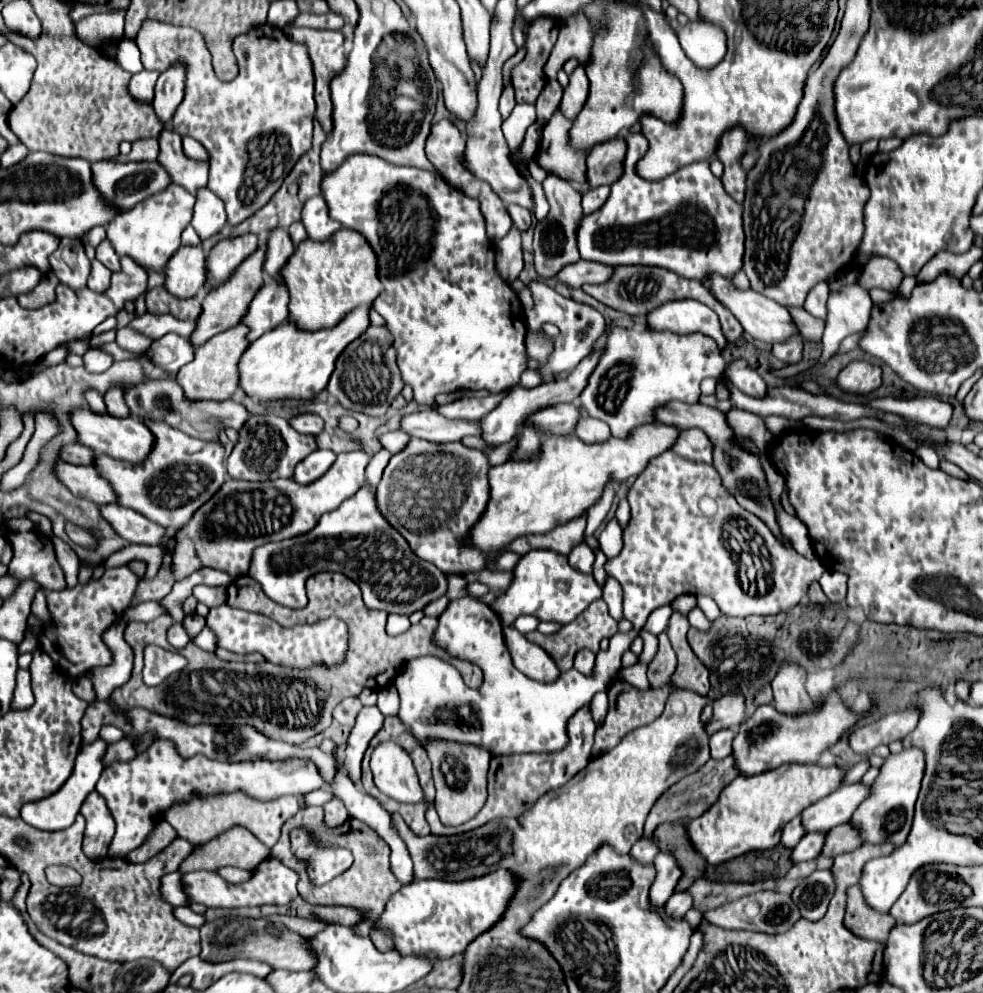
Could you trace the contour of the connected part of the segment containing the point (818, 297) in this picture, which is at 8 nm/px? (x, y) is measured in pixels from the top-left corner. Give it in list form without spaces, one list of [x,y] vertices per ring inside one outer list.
[[[816,284],[816,288],[812,288],[812,292],[808,292],[804,310],[808,310],[810,314],[818,316],[818,318],[826,318],[826,300],[828,300],[828,284]]]

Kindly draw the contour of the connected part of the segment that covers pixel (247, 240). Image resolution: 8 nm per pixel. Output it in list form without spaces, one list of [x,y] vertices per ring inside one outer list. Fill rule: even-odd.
[[[248,232],[236,238],[220,240],[206,258],[208,280],[204,282],[202,292],[210,292],[232,276],[232,272],[258,248],[258,236]]]

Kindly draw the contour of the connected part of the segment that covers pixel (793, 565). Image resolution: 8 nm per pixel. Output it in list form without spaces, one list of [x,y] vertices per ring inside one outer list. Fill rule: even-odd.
[[[662,452],[648,464],[648,468],[636,478],[628,492],[628,502],[632,508],[630,522],[624,530],[624,548],[622,552],[606,562],[608,576],[616,578],[624,590],[624,618],[640,630],[648,618],[648,614],[658,608],[670,604],[680,594],[692,596],[710,596],[724,616],[750,616],[750,614],[778,614],[794,608],[806,596],[806,590],[812,582],[816,582],[824,574],[824,564],[820,560],[806,560],[792,548],[782,548],[780,542],[774,542],[774,582],[762,596],[748,596],[738,580],[738,566],[732,562],[728,550],[722,546],[722,530],[724,524],[734,518],[734,508],[738,508],[732,494],[722,486],[720,476],[710,464],[698,464],[680,458],[674,452]],[[702,496],[710,496],[718,504],[718,512],[714,516],[704,516],[698,508],[698,500]]]

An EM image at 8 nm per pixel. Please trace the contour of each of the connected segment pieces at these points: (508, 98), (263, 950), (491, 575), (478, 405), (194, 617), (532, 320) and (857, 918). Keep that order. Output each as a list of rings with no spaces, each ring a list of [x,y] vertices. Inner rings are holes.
[[[508,84],[508,86],[502,90],[502,96],[500,96],[500,114],[502,114],[504,120],[510,116],[514,104],[516,104],[516,102],[514,102],[514,90],[512,90],[512,86]]]
[[[230,918],[230,920],[216,920],[208,922],[200,928],[200,944],[202,944],[202,958],[206,962],[228,962],[234,958],[256,960],[272,966],[274,970],[312,970],[314,956],[304,946],[304,938],[296,936],[294,932],[286,932],[282,938],[270,938],[264,932],[264,924],[268,918]]]
[[[482,568],[480,572],[466,572],[464,574],[464,578],[468,580],[468,582],[482,582],[482,584],[486,584],[494,594],[500,594],[502,590],[506,590],[508,586],[510,586],[510,582],[512,582],[512,572],[502,572],[502,570],[494,570],[494,572],[490,572],[490,570],[486,570],[486,568]]]
[[[504,392],[486,398],[460,398],[446,406],[438,406],[438,412],[450,420],[480,420],[504,398]]]
[[[188,614],[188,616],[184,618],[184,630],[188,632],[190,638],[192,638],[192,636],[198,636],[204,626],[206,626],[206,622],[204,622],[204,618],[198,616],[198,614]]]
[[[532,280],[528,284],[528,290],[532,292],[532,298],[534,298],[532,310],[526,312],[528,328],[530,330],[542,328],[544,322],[552,322],[552,324],[556,324],[560,328],[560,334],[554,340],[554,350],[552,350],[552,354],[550,354],[550,358],[546,362],[538,362],[538,360],[532,360],[532,356],[528,356],[528,370],[536,370],[540,374],[540,378],[542,378],[542,384],[548,384],[548,382],[556,380],[556,376],[562,370],[572,370],[584,356],[590,354],[592,344],[604,332],[606,322],[604,322],[604,316],[598,310],[594,310],[592,306],[560,296],[556,290],[542,284],[540,280]]]
[[[848,888],[846,892],[846,916],[844,924],[850,932],[854,932],[860,938],[886,942],[888,932],[896,924],[896,920],[890,914],[874,912],[864,904],[864,898],[860,894],[860,888]]]

